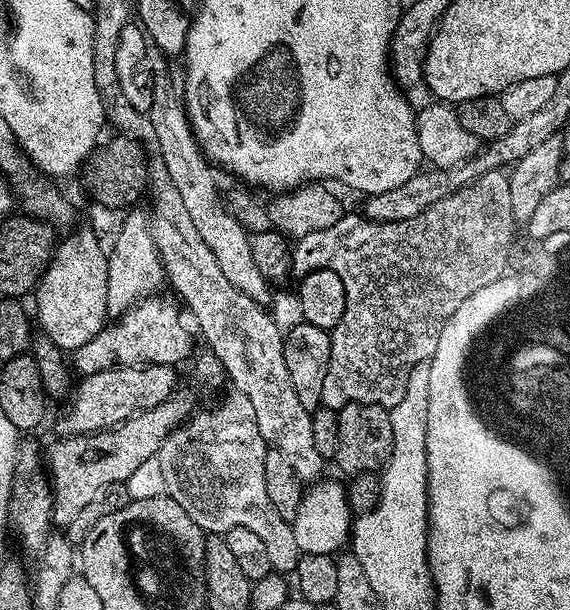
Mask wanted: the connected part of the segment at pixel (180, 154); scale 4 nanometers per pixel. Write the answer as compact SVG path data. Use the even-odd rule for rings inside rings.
M188 112L181 115L181 123L177 123L177 127L181 127L181 131L165 131L165 135L157 135L157 139L161 139L161 147L165 147L165 163L169 163L169 171L173 171L173 179L177 179L181 195L185 195L185 203L189 203L189 211L193 211L193 219L197 219L201 235L205 235L205 239L217 247L221 270L232 285L257 303L268 304L270 280L261 272L261 266L250 249L250 232L241 235L243 225L237 227L237 223L233 223L235 219L229 219L229 215L217 207L217 187L213 187L213 171L209 171L213 163L197 144L193 127L189 124Z

